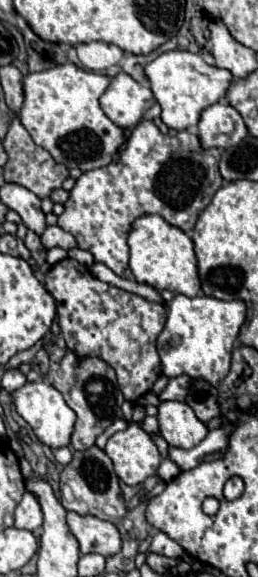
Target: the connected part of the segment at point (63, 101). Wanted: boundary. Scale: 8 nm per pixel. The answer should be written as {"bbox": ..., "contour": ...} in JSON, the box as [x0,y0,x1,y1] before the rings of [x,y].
{"bbox":[20,63,124,171],"contour":[[[74,63],[28,73],[24,77],[24,105],[20,109],[22,125],[34,143],[46,149],[60,165],[80,171],[106,167],[124,143],[124,129],[114,125],[98,103],[108,85],[110,77],[80,69]]]}

